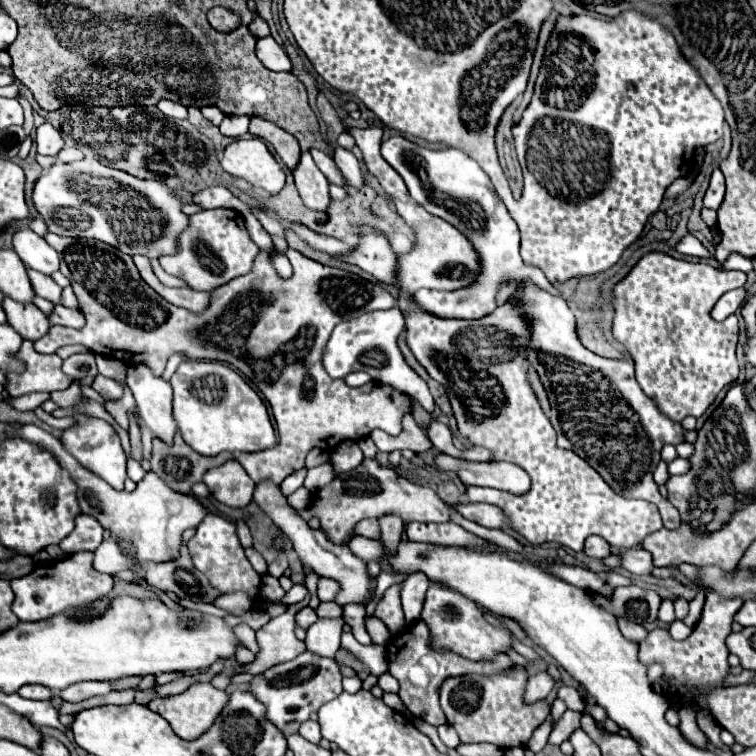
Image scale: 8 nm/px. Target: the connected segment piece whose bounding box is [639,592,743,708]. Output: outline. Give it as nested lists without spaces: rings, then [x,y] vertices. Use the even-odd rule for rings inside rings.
[[[709,592],[705,596],[701,620],[695,624],[693,634],[687,640],[677,642],[669,636],[669,632],[665,628],[657,628],[641,642],[639,660],[645,666],[659,662],[665,668],[663,676],[669,682],[669,692],[665,694],[665,698],[671,702],[671,706],[675,706],[675,708],[691,706],[693,688],[721,684],[723,678],[729,674],[729,664],[727,664],[729,650],[725,646],[725,638],[731,634],[733,616],[737,614],[737,610],[741,606],[743,606],[741,600],[721,600],[721,596],[717,593]]]

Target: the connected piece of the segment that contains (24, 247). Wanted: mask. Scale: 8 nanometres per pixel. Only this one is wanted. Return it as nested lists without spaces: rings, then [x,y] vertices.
[[[29,226],[15,228],[13,250],[19,254],[19,258],[27,266],[31,266],[43,274],[53,274],[55,270],[59,270],[57,252],[41,236],[37,236]]]

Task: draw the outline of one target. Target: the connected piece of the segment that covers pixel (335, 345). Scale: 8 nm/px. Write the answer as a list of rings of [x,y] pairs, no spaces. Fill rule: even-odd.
[[[397,308],[367,312],[355,320],[337,324],[323,350],[323,368],[331,378],[345,378],[351,372],[367,372],[375,382],[391,384],[407,392],[409,396],[417,398],[417,402],[429,414],[433,414],[435,402],[427,384],[407,366],[407,362],[403,360],[397,348],[397,336],[401,334],[403,328],[405,328],[405,320]]]

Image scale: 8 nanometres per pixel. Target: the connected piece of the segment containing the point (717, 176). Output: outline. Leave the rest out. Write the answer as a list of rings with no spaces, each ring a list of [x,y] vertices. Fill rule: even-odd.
[[[715,168],[713,174],[711,174],[711,182],[709,182],[707,194],[705,194],[705,198],[703,198],[705,208],[713,208],[713,210],[717,210],[719,204],[723,202],[723,196],[725,196],[725,178],[723,178],[721,170]]]

